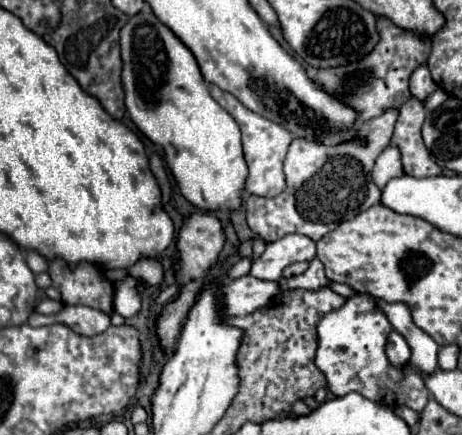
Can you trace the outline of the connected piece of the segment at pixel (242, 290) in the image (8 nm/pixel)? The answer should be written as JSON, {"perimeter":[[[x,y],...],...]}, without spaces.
{"perimeter":[[[245,275],[223,285],[221,293],[225,297],[225,313],[243,317],[265,307],[273,297],[281,293],[281,289],[279,283],[275,281],[265,281]]]}

